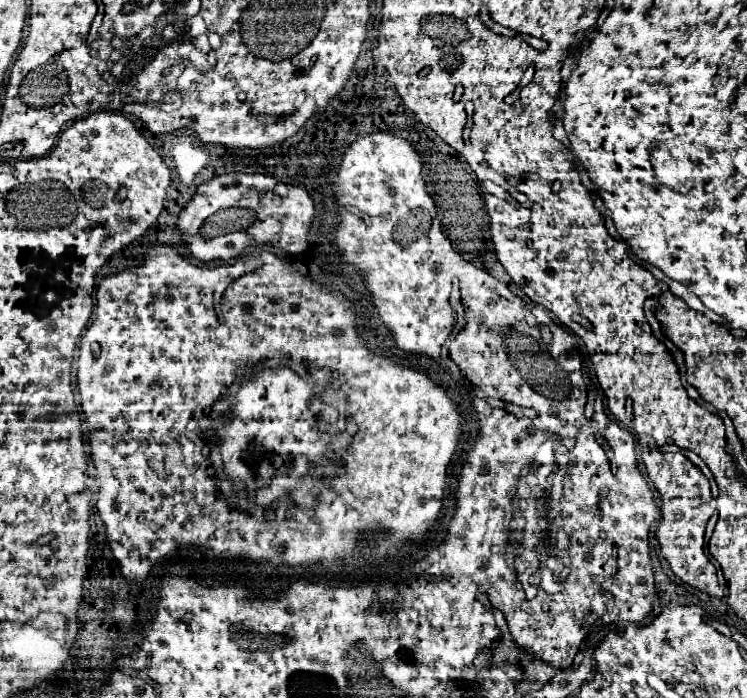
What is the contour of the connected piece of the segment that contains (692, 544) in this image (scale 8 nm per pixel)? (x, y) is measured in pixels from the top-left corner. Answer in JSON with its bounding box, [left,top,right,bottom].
[642,448,725,599]

